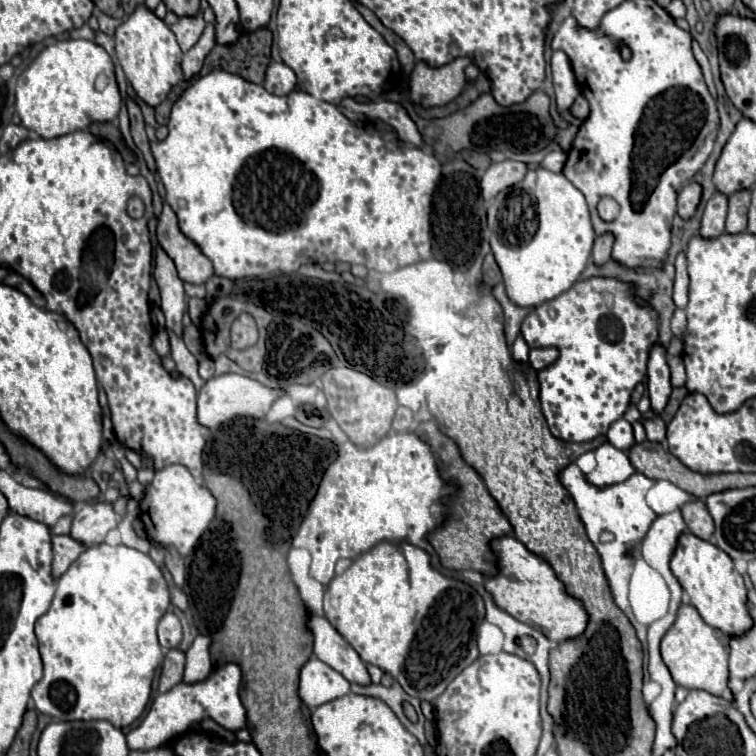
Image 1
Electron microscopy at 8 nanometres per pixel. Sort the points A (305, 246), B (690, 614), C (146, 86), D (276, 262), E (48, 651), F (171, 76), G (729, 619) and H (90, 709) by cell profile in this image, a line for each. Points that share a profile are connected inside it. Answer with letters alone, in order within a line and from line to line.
A D
B
C F
E H
G

